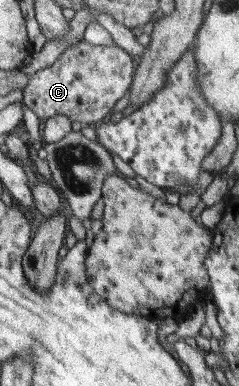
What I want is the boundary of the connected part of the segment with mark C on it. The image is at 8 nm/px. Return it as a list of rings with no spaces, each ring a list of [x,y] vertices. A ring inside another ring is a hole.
[[[83,41],[68,49],[49,68],[36,72],[29,79],[23,89],[23,102],[31,111],[43,120],[54,116],[65,116],[71,123],[79,122],[84,125],[96,126],[101,123],[117,99],[127,93],[133,74],[133,59],[129,53],[116,44],[93,45],[93,42]],[[87,81],[89,89],[95,89],[97,99],[89,101],[109,101],[109,103],[89,103],[89,117],[87,119]]]

